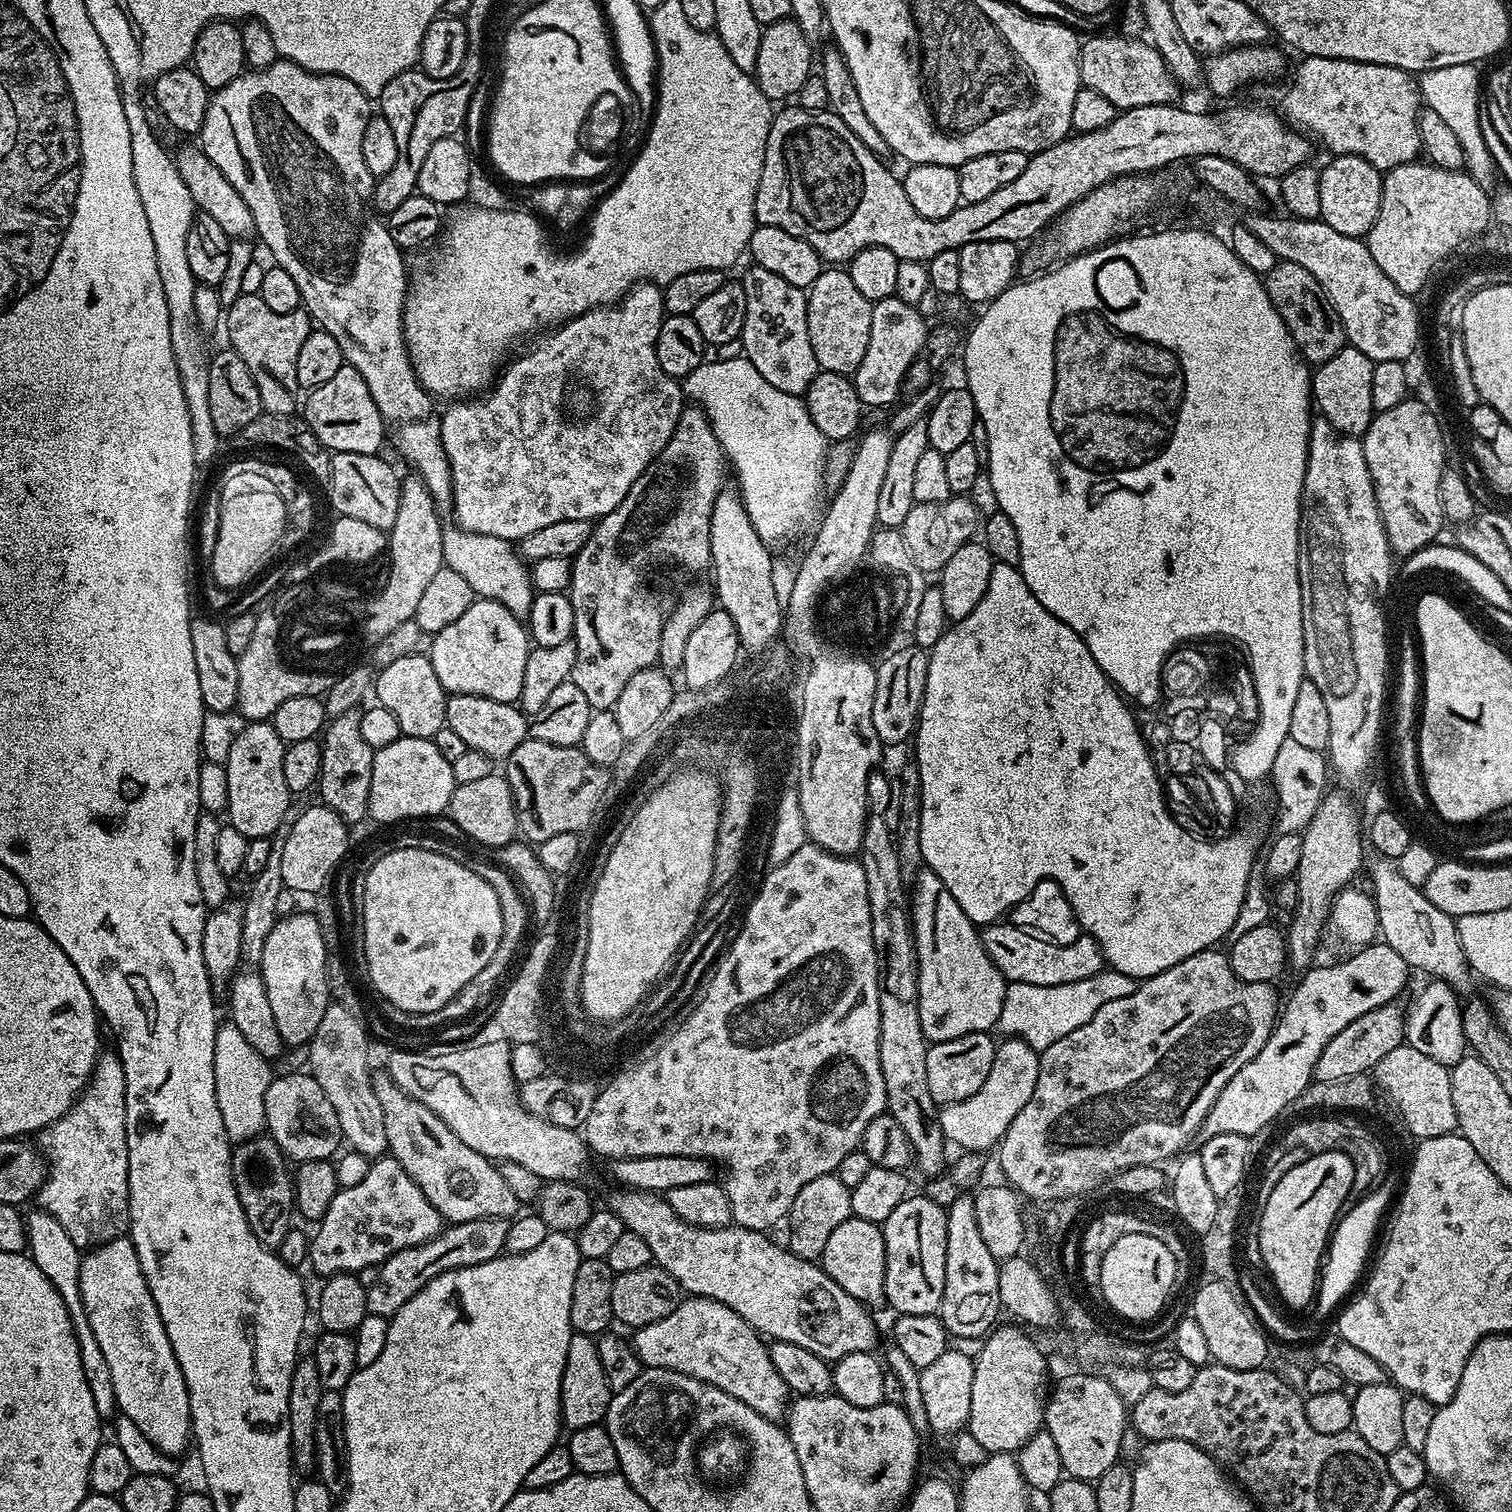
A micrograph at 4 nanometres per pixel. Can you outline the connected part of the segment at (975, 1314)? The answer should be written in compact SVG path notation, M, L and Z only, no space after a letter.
M959 1196L946 1211L946 1286L942 1290L938 1315L949 1337L961 1336L964 1340L972 1340L975 1336L983 1338L992 1331L997 1323L996 1315L1002 1312L998 1294L1000 1265L990 1250L986 1250L986 1242L982 1242L978 1218L974 1218L972 1196Z

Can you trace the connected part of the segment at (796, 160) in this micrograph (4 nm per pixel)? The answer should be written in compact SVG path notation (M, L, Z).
M1175 103L1138 106L1134 109L1126 109L1117 111L1114 122L1110 122L1110 126L1102 126L1102 130L1094 130L1093 132L1082 132L1072 134L1065 138L1062 142L1058 142L1054 146L1050 146L1046 150L1029 155L1026 162L1026 170L1022 170L1022 174L1018 174L1018 178L1014 178L1014 182L1010 182L1007 186L1002 186L1002 190L998 190L995 194L989 194L986 198L982 198L982 202L974 202L973 204L961 203L950 214L946 214L946 218L941 220L931 220L930 218L922 218L922 214L918 214L918 210L914 210L910 198L906 198L906 190L904 189L901 177L895 176L890 169L887 168L885 161L880 159L871 152L859 139L855 136L854 131L842 122L840 117L829 110L822 112L811 112L799 106L784 106L784 108L775 113L772 117L772 125L770 126L770 134L766 138L766 158L764 159L764 169L762 170L762 178L758 182L758 194L754 198L754 210L756 211L757 225L765 224L766 226L778 226L782 230L786 230L786 234L794 234L794 238L802 238L806 242L810 242L810 246L814 246L814 250L820 255L821 261L831 262L833 265L840 266L845 262L857 256L862 250L873 248L874 246L882 246L886 250L890 250L890 254L894 254L901 261L917 261L927 262L930 258L934 258L934 254L942 254L942 250L959 250L962 246L966 246L970 242L990 242L991 240L1010 240L1013 242L1031 241L1033 238L1039 237L1044 229L1061 216L1065 210L1074 202L1078 202L1086 194L1090 194L1098 186L1108 184L1112 180L1117 180L1119 176L1130 176L1141 172L1154 172L1157 170L1167 169L1168 164L1172 164L1175 160L1184 160L1195 158L1197 156L1217 156L1218 158L1226 158L1230 162L1234 162L1238 166L1245 168L1247 172L1251 172L1253 177L1273 176L1279 178L1290 174L1290 170L1301 168L1302 165L1309 163L1313 158L1312 148L1314 144L1311 139L1303 132L1297 132L1283 116L1275 111L1267 112L1264 108L1228 108L1225 112L1216 112L1217 110L1209 110L1207 112L1188 112L1186 109L1177 106Z

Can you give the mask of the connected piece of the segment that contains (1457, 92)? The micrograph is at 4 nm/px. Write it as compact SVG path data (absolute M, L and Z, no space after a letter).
M1463 64L1462 66L1442 66L1438 70L1426 70L1419 73L1418 83L1420 86L1421 101L1458 137L1458 143L1462 146L1464 155L1464 168L1469 176L1478 182L1485 190L1497 187L1498 171L1495 160L1486 146L1485 135L1479 121L1479 108L1482 105L1482 74L1481 69L1475 64Z

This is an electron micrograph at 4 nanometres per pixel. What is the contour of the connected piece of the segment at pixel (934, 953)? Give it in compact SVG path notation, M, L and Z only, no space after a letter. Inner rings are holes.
M924 866L914 879L910 892L910 919L912 935L916 937L916 957L918 958L918 1010L924 1031L924 1039L932 1044L941 1044L950 1038L962 1038L962 1034L975 1032L991 1033L999 1025L1002 1002L1006 998L1006 983L1003 974L994 966L990 954L986 954L980 941L977 925L962 914L962 906L954 902L954 894L942 886L942 878Z

